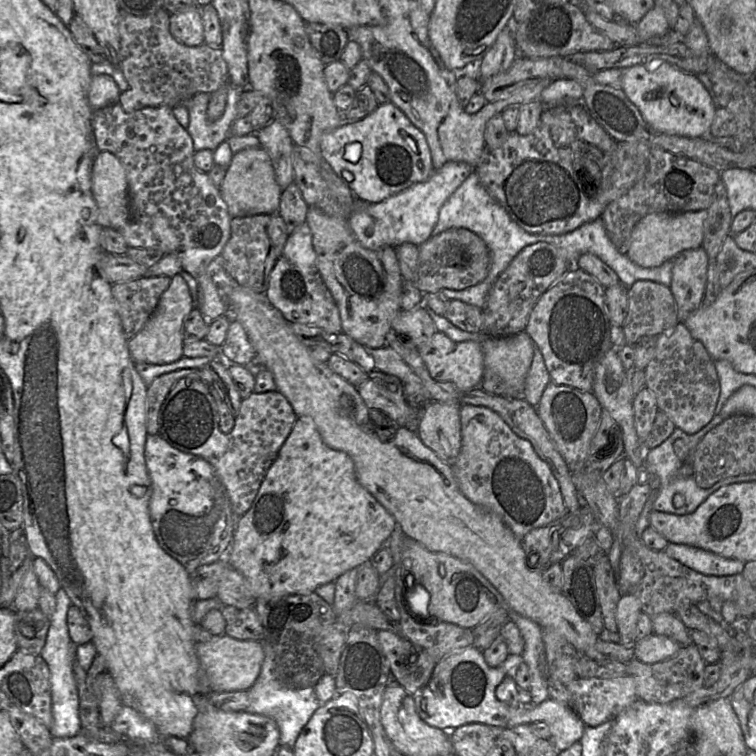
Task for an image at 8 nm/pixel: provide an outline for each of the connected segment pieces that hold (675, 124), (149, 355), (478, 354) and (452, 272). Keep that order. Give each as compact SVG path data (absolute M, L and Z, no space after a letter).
M652 61L624 68L621 89L655 130L687 138L710 136L716 108L696 75L663 61Z
M181 274L173 276L149 320L137 335L128 341L128 350L133 361L135 363L164 365L183 357L183 325L194 308L189 287L183 276Z
M436 331L417 350L435 380L452 383L461 391L480 387L485 372L481 342L455 342L444 333Z
M450 228L418 246L418 272L413 285L421 293L463 290L483 281L491 267L491 251L483 239L466 228Z

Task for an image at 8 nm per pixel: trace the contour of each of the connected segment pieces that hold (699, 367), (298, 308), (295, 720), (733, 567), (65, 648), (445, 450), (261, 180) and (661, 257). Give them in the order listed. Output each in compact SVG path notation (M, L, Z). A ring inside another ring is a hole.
M677 323L671 331L657 337L655 353L644 372L646 387L654 396L658 410L664 412L676 428L695 434L712 420L720 394L714 360L684 323Z
M306 222L289 235L270 273L265 295L290 323L316 326L330 334L342 331L340 313L318 270L312 232Z
M262 642L262 645L264 646L265 658L257 680L248 690L250 704L246 712L261 714L273 719L280 733L279 745L293 749L302 729L321 704L316 697L314 687L291 689L282 685L276 677L275 651L268 642Z
M669 543L664 551L681 564L707 576L721 577L741 574L746 564L741 560L726 558L687 544Z
M60 587L56 595L56 607L51 618L45 645L40 653L50 671L51 709L53 723L49 731L53 738L70 738L82 731L79 718L79 696L73 675L73 663L76 660L76 645L72 642L67 627L67 612L72 605L70 598Z
M429 402L421 409L417 434L444 463L452 466L461 449L460 407L463 404Z
M261 146L247 148L233 155L219 189L232 218L256 214L271 215L279 209L282 189L276 181L270 156Z
M707 210L648 214L635 225L626 256L640 267L653 268L672 261L685 250L702 247L706 218Z

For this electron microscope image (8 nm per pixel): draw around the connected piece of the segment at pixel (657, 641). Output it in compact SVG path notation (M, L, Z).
M655 633L634 643L635 658L642 663L654 664L674 656L681 648L676 641Z

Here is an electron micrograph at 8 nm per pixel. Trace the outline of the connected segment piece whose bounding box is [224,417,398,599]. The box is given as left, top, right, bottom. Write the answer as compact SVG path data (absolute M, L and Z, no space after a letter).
M301 417L270 466L252 506L238 520L224 558L242 574L255 599L305 595L371 560L388 542L396 526L394 517L358 481L352 459L328 447L311 418Z

